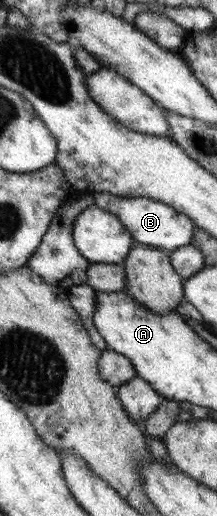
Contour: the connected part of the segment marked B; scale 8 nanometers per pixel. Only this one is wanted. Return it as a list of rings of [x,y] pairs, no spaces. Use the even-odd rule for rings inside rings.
[[[96,191],[92,196],[96,206],[121,219],[136,244],[156,247],[158,250],[171,253],[173,250],[192,244],[195,240],[197,225],[193,219],[189,215],[182,214],[181,211],[174,210],[166,203],[144,197],[123,197],[110,192]]]

